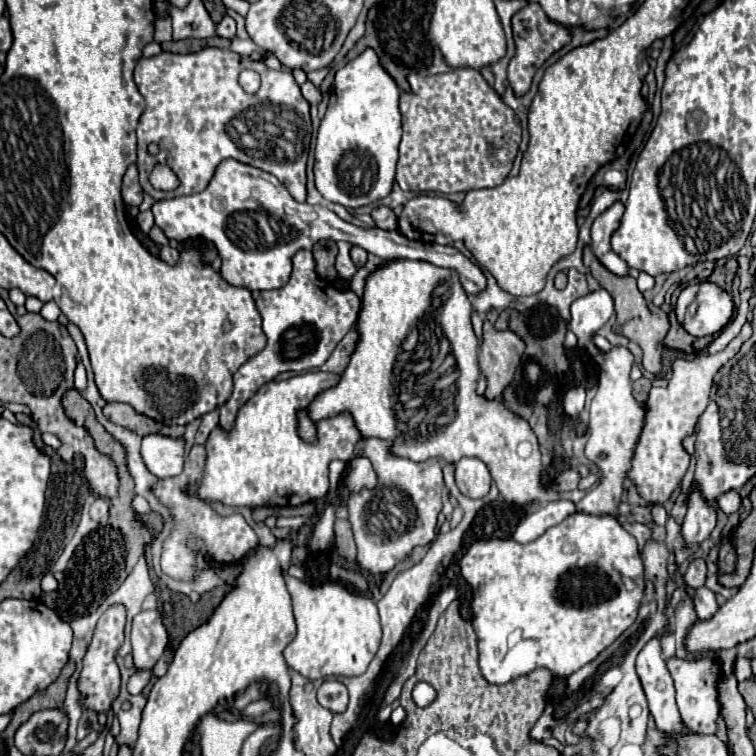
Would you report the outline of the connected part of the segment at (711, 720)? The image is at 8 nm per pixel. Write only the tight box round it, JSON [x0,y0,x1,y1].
[666,656,722,734]

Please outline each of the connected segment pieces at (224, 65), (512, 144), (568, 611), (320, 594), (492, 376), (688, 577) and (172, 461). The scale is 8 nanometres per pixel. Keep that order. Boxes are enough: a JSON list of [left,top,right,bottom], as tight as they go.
[[134,48,312,202],[396,68,522,192],[460,512,644,684],[284,574,382,680],[480,308,524,398],[684,560,706,588],[142,434,184,478]]

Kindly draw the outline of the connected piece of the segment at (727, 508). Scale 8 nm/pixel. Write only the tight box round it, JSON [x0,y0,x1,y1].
[718,490,742,514]

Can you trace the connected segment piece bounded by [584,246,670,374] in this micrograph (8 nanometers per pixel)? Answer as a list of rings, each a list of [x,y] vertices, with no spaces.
[[[584,246],[584,264],[590,268],[592,276],[600,282],[600,286],[606,288],[606,290],[614,296],[614,304],[616,304],[616,326],[614,326],[614,332],[618,332],[618,334],[622,334],[622,336],[634,340],[634,342],[642,348],[642,352],[644,352],[642,364],[644,364],[644,368],[646,368],[648,372],[652,372],[652,374],[660,372],[660,354],[662,354],[662,350],[664,350],[662,340],[664,340],[664,336],[666,336],[666,332],[668,332],[668,326],[670,326],[666,312],[664,312],[662,308],[654,306],[652,302],[648,302],[648,300],[642,296],[642,292],[636,288],[636,280],[634,280],[632,276],[622,276],[622,278],[620,278],[620,276],[612,274],[610,270],[606,270],[606,268],[598,262],[598,258],[596,258],[594,252],[590,250],[590,246]]]

